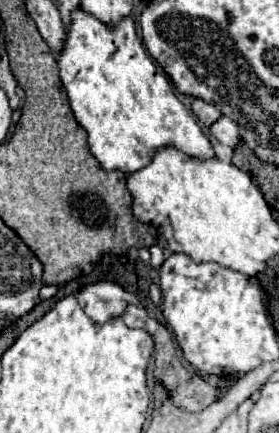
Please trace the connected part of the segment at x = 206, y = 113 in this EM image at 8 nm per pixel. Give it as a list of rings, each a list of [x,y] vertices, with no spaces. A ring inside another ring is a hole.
[[[194,100],[192,102],[192,112],[198,116],[198,120],[204,124],[204,126],[210,126],[214,124],[222,114],[220,110],[214,106],[214,104],[208,104],[204,100]]]

